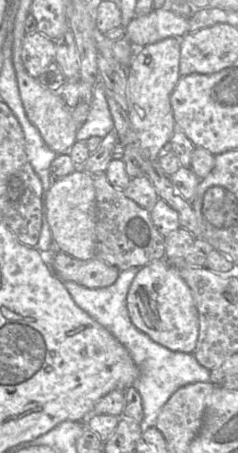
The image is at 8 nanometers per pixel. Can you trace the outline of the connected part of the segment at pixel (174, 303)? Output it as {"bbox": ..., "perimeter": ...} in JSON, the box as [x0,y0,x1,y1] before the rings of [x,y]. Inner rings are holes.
{"bbox":[126,259,199,351],"perimeter":[[[166,259],[154,260],[139,268],[129,288],[126,303],[133,325],[153,341],[172,351],[194,351],[198,339],[199,317],[193,293]]]}

